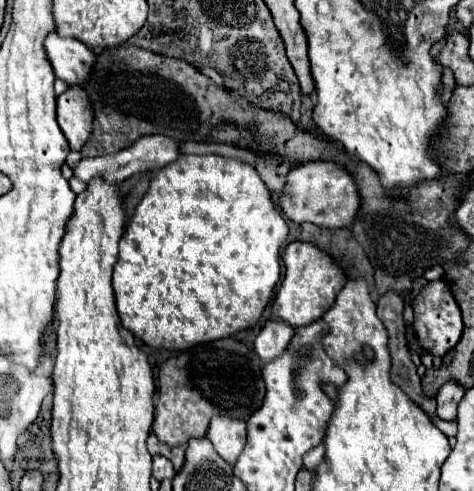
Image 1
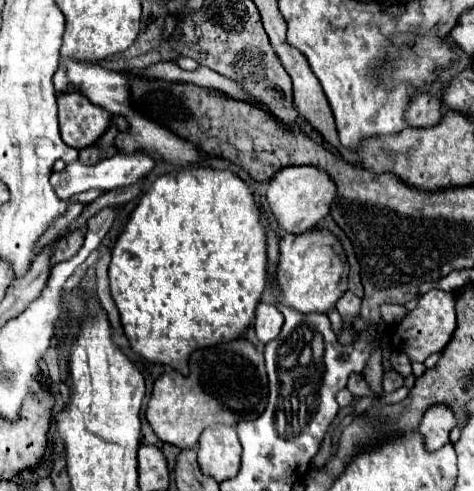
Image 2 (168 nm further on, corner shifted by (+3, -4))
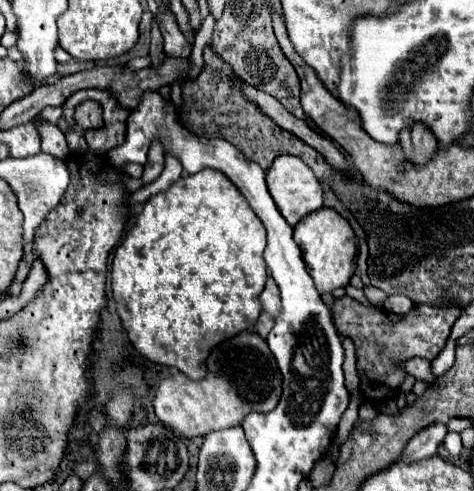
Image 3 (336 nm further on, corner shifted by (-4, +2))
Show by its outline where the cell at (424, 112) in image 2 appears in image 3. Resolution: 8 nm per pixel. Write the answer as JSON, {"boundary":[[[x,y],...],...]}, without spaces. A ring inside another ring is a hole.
{"boundary":[[[424,123],[406,125],[400,131],[400,143],[402,143],[408,159],[416,161],[420,165],[426,163],[426,161],[430,161],[432,153],[438,149],[436,135],[432,131],[428,131]]]}

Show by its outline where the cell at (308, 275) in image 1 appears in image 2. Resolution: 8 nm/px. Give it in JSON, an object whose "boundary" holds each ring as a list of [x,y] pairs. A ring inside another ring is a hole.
{"boundary":[[[311,229],[299,235],[281,237],[281,261],[277,279],[281,283],[281,301],[301,313],[327,313],[347,291],[349,263],[341,241],[327,229]]]}

